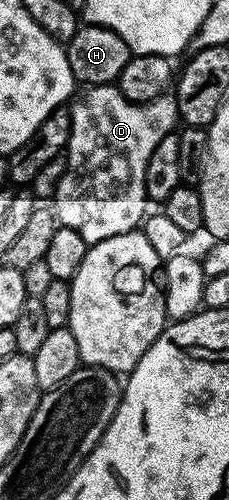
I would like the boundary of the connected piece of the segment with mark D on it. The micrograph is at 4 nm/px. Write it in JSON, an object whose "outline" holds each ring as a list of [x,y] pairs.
{"outline":[[[94,84],[83,91],[70,104],[70,138],[62,182],[58,182],[54,197],[54,211],[63,227],[78,230],[91,246],[106,238],[114,238],[114,234],[135,232],[141,227],[150,208],[146,194],[146,165],[150,162],[150,154],[154,154],[154,146],[158,146],[166,134],[177,131],[180,111],[172,94],[159,96],[145,104],[135,104],[122,95],[119,87],[110,84]]]}

